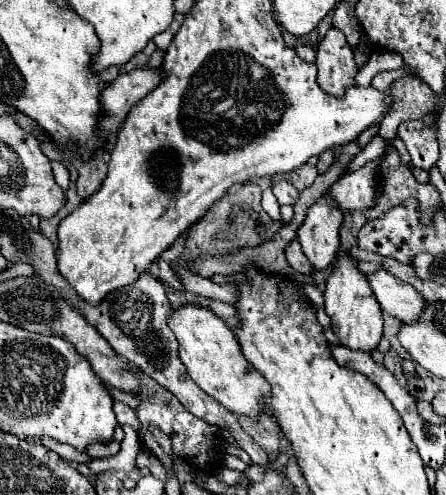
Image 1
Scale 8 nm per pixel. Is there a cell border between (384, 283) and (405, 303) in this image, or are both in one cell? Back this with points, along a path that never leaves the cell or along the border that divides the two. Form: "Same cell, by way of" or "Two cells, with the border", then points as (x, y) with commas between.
Same cell, by way of (389, 298)

